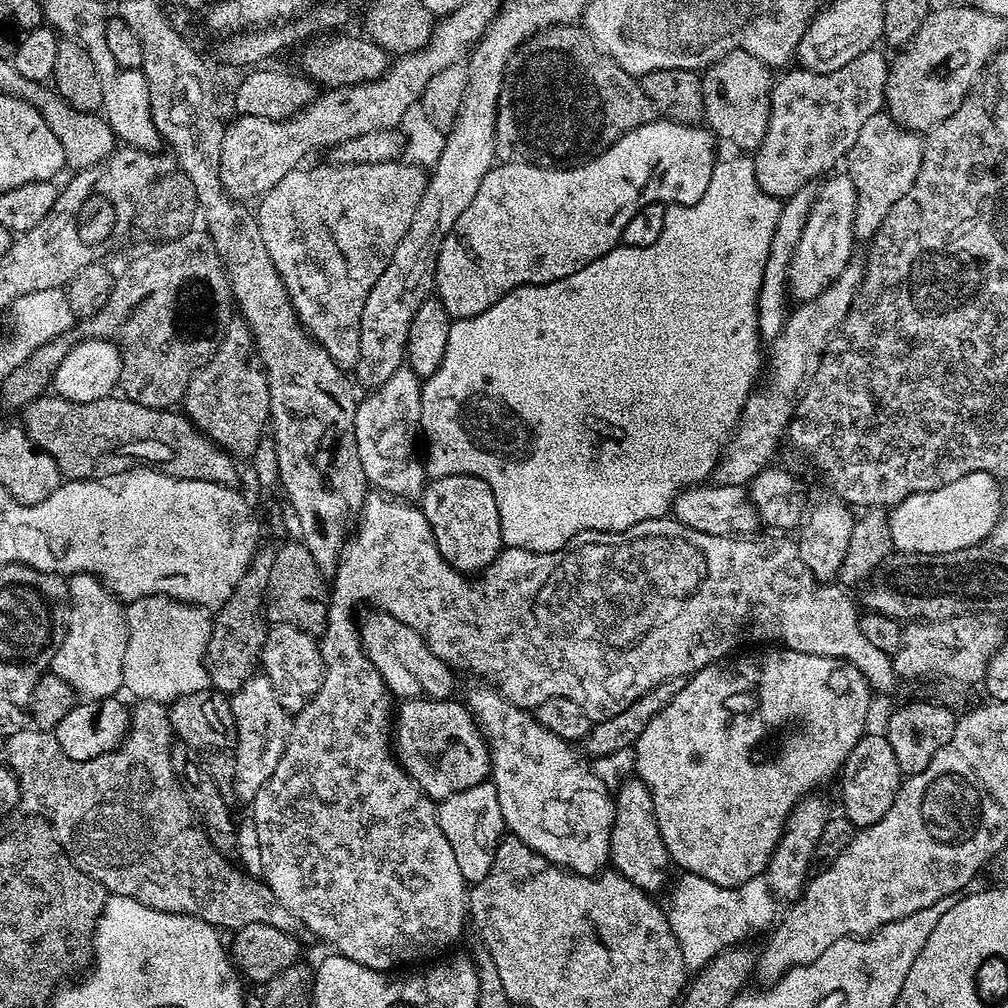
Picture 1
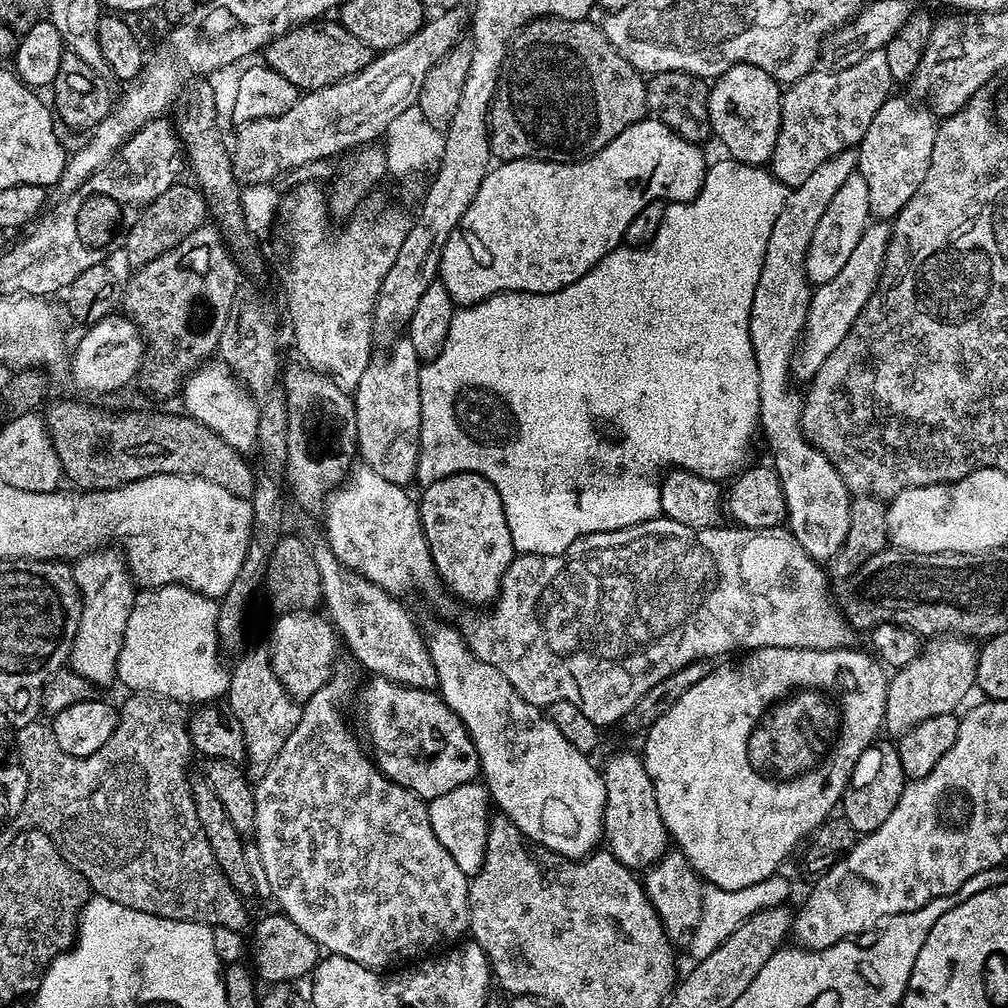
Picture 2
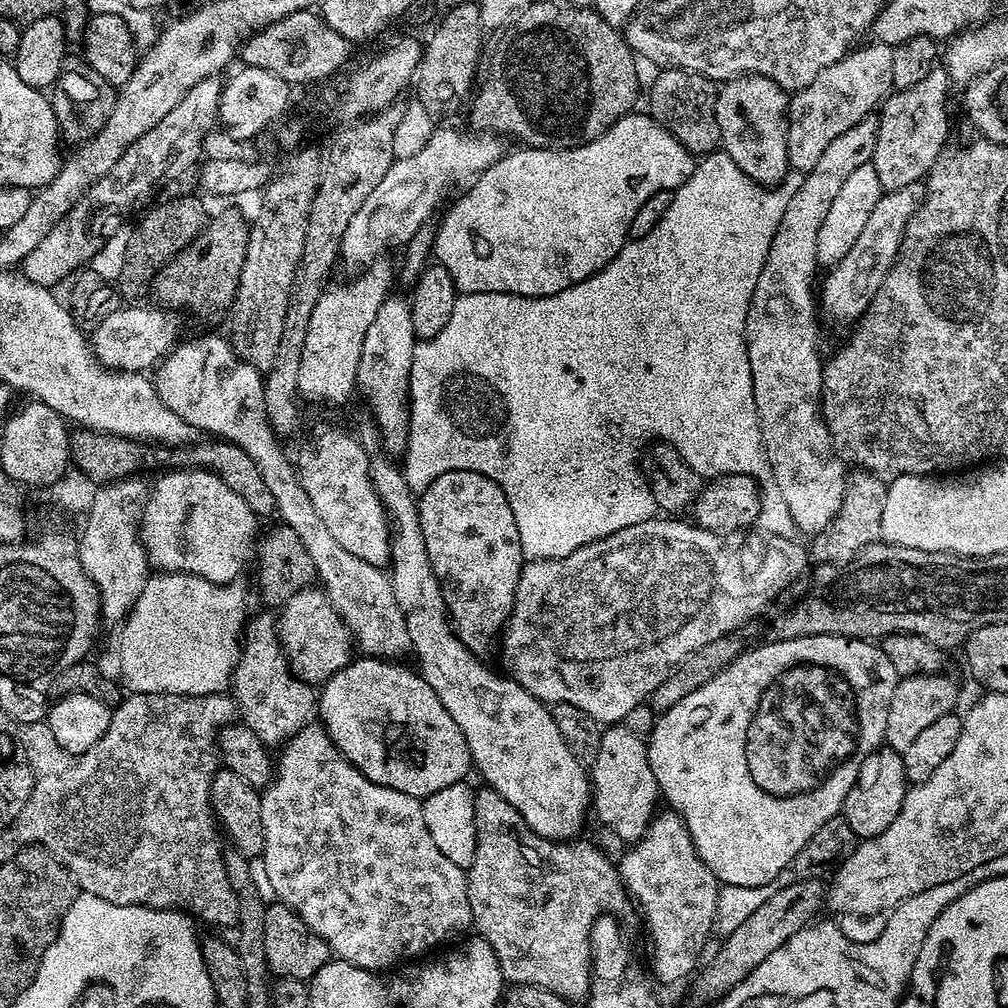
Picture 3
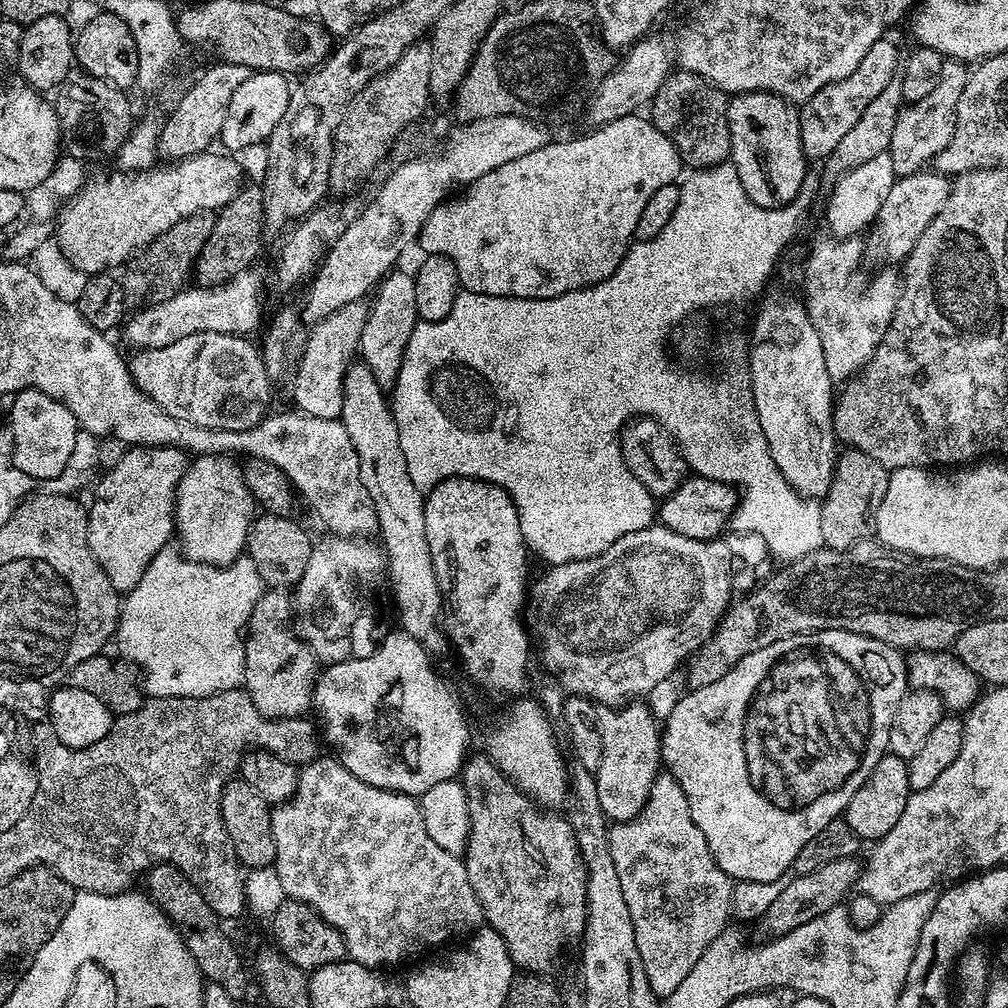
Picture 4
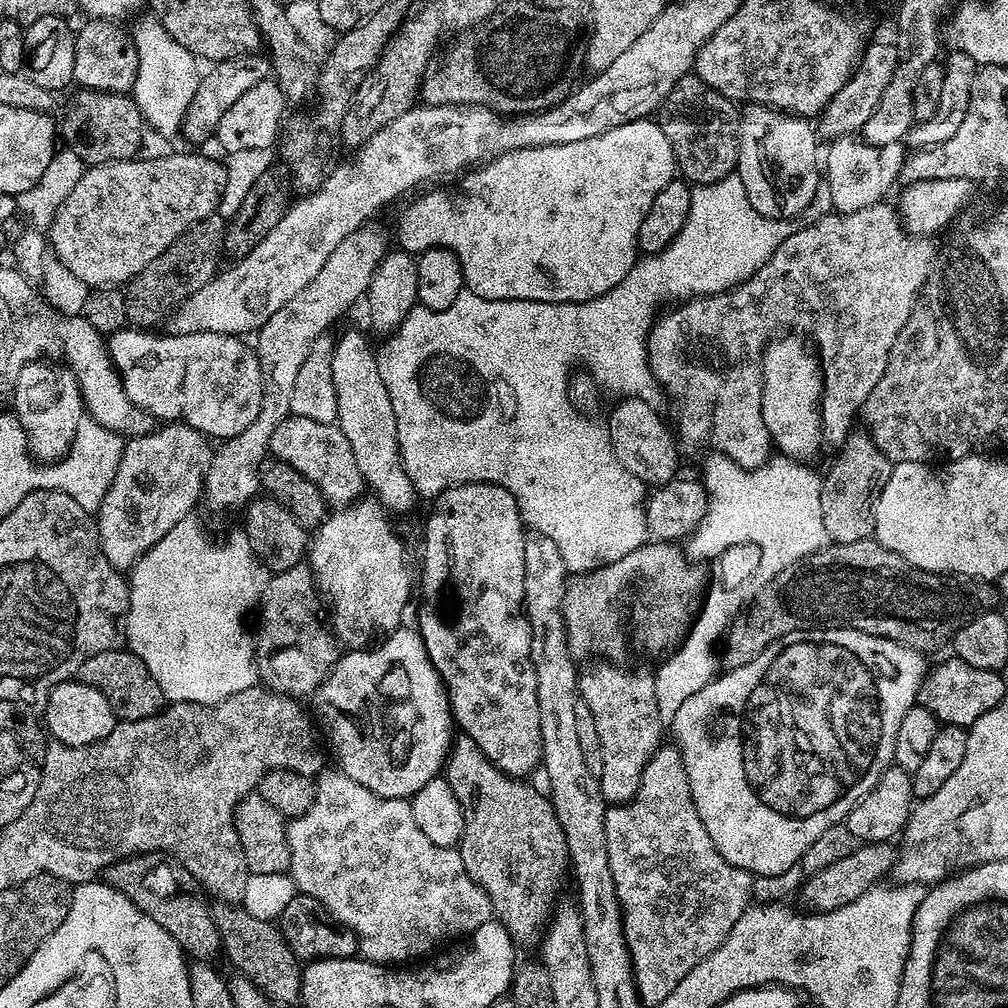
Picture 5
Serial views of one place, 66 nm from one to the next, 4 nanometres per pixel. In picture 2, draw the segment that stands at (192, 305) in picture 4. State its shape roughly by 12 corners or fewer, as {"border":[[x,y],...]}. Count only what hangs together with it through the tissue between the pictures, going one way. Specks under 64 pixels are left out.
{"border":[[109,314],[70,352],[72,380],[114,392],[137,379],[146,341]]}

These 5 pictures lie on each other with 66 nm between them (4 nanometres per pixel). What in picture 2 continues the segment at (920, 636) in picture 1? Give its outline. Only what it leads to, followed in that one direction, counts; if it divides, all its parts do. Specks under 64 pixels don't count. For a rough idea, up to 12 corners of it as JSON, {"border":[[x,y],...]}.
{"border":[[929,639],[891,673],[889,737],[955,713],[976,688],[978,648]]}

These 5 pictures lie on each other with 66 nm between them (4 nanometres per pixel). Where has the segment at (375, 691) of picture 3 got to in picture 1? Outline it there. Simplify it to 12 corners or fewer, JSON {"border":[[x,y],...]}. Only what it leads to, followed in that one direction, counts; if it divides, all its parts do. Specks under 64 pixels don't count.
{"border":[[456,698],[404,700],[394,751],[439,802],[489,779],[492,754]]}

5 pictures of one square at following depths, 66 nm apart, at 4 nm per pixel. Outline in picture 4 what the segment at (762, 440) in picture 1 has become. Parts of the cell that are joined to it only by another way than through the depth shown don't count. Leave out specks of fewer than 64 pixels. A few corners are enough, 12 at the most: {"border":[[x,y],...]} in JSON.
{"border":[[899,177],[876,216],[877,254],[903,262],[944,209],[949,177]]}

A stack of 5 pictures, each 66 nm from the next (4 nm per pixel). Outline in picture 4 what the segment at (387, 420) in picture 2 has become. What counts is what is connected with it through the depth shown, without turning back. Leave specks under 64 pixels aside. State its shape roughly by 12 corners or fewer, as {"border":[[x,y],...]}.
{"border":[[411,273],[377,285],[359,357],[381,388],[396,383],[419,321]]}

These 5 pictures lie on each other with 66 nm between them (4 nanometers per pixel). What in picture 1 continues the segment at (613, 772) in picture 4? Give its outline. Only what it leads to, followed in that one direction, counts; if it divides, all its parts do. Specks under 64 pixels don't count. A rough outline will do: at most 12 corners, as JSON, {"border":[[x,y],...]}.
{"border":[[648,787],[614,796],[610,862],[644,892],[670,861]]}

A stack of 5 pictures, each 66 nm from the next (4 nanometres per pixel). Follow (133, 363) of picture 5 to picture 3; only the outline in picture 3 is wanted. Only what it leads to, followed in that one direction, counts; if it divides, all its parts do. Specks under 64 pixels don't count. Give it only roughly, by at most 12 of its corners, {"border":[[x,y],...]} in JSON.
{"border":[[224,337],[155,369],[166,406],[250,455],[368,658],[412,652],[387,571],[327,530]]}

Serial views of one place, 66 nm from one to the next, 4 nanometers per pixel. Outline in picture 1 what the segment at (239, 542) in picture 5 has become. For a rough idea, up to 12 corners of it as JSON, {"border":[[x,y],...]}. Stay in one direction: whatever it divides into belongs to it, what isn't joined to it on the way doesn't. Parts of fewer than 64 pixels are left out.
{"border":[[147,596],[127,605],[124,688],[173,702],[210,688],[213,617]]}

